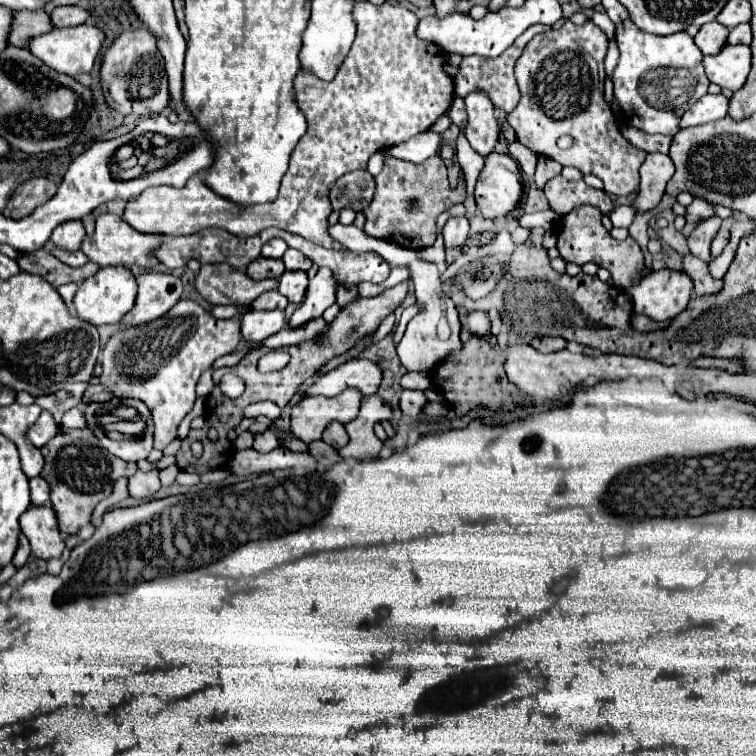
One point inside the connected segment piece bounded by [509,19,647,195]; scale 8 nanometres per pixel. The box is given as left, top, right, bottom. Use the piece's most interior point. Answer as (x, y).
(561, 92)

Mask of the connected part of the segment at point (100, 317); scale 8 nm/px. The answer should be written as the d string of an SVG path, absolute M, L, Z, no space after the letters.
M101 267L93 277L85 279L75 297L73 297L73 305L77 309L77 315L91 323L91 325L105 325L105 323L119 323L123 315L127 315L133 305L135 305L135 297L137 297L137 281L133 277L133 273L127 267Z

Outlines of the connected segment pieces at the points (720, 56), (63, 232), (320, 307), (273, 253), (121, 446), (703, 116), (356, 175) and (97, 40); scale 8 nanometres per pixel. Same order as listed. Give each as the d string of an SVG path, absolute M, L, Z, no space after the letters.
M725 45L717 55L705 55L703 65L711 83L737 91L749 75L751 49L749 45Z
M81 221L61 223L51 235L51 241L57 245L57 249L69 249L71 253L81 249L83 239L85 239L85 229Z
M321 267L319 273L309 281L305 301L295 309L295 313L289 319L289 327L301 327L303 323L321 317L327 307L335 303L337 295L337 281L331 273L331 269Z
M271 239L271 241L267 241L263 245L261 255L263 257L271 257L271 259L281 259L285 251L287 251L287 243L283 239Z
M143 405L143 417L147 419L147 427L145 427L145 433L141 439L135 439L135 441L113 441L109 439L109 447L107 451L113 453L115 457L121 457L123 461L133 461L137 463L139 459L145 459L149 455L149 451L153 449L153 417L149 413L149 407Z
M707 93L681 117L681 127L695 127L723 119L727 115L727 109L729 109L729 99L725 95Z
M351 171L337 179L329 193L329 199L335 211L341 209L363 211L373 199L373 193L375 193L373 175L369 171Z
M77 25L77 27L53 29L45 35L39 35L35 39L31 39L27 49L35 57L39 57L45 65L55 69L57 73L65 73L65 75L75 77L75 75L81 75L81 73L89 73L93 69L103 41L105 41L105 33L101 29L97 29L93 25Z

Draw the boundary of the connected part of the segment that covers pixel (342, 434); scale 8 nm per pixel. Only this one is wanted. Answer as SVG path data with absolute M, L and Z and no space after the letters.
M333 421L323 433L323 441L329 443L331 447L335 447L335 449L341 449L341 447L345 447L349 443L349 435L347 435L347 431L345 431L345 427L341 423Z

